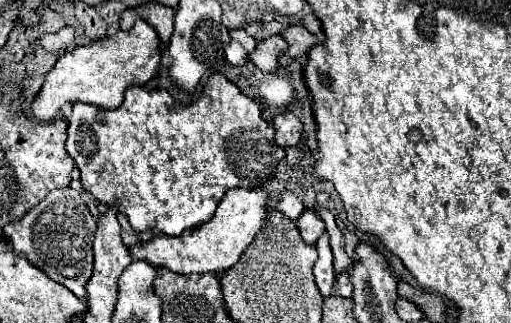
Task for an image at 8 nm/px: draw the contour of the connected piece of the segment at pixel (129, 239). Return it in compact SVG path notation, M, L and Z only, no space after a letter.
M118 220L120 226L122 226L122 240L124 240L124 246L132 246L136 242L140 242L140 236L132 230L130 222L128 220Z

